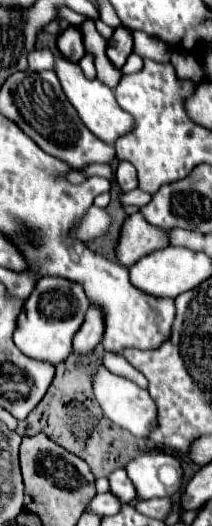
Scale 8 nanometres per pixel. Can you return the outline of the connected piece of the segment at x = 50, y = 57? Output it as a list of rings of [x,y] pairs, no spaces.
[[[38,48],[28,54],[28,70],[42,72],[42,70],[52,70],[52,68],[54,68],[54,54],[50,50]]]

